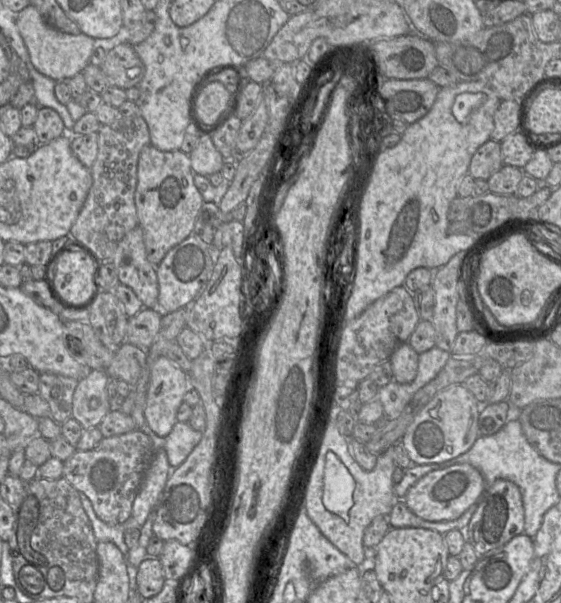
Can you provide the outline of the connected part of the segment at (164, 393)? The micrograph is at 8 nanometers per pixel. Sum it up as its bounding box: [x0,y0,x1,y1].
[144,356,188,436]

